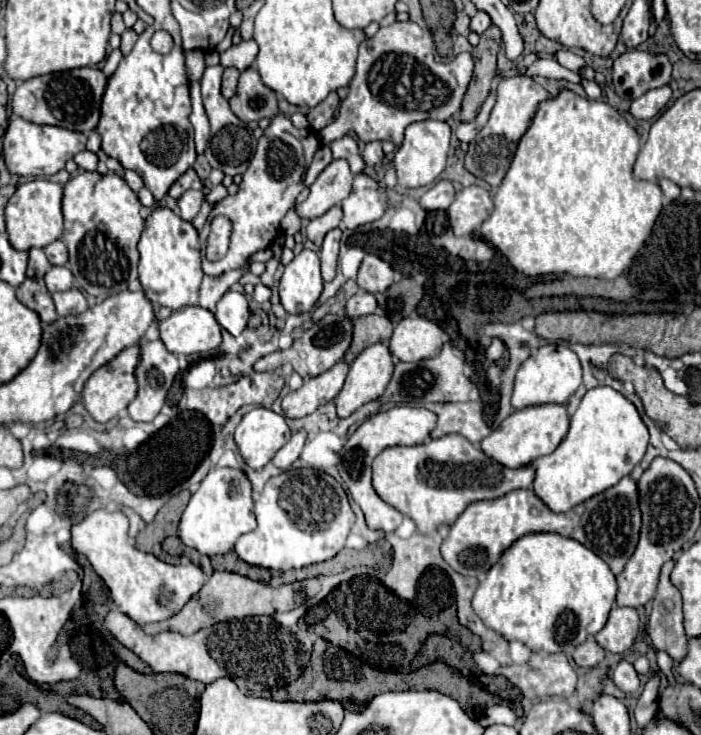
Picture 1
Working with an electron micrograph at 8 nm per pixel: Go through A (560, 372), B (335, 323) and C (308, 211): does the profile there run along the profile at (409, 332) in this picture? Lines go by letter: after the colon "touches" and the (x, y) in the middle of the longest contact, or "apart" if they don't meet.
A: apart
B: apart
C: apart

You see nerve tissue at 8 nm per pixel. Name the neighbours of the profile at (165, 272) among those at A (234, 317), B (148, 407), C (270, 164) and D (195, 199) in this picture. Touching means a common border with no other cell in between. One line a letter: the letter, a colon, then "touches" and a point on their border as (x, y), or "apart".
A: apart
B: apart
C: touches (201, 267)
D: touches (183, 218)

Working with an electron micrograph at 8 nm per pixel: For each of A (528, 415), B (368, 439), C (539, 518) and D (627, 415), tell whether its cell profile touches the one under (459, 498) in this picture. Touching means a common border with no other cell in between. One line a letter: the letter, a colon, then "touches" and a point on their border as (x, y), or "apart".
A: touches (501, 462)
B: touches (377, 492)
C: touches (480, 500)
D: touches (534, 475)

